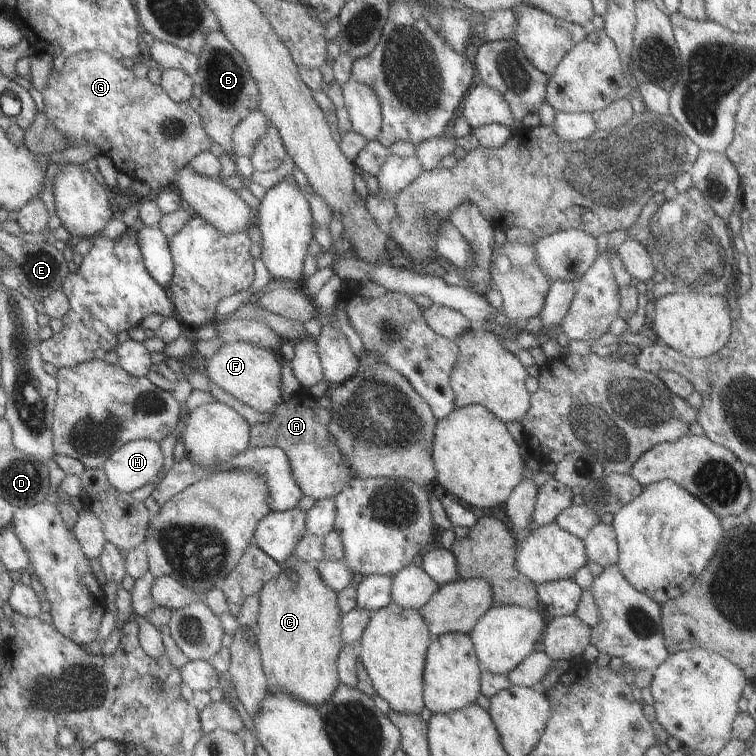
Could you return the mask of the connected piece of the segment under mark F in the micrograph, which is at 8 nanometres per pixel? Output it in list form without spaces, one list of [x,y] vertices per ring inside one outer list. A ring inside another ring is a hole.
[[[230,341],[207,358],[205,376],[209,384],[215,384],[225,394],[233,396],[257,412],[273,412],[281,400],[281,364],[275,352],[245,341]]]

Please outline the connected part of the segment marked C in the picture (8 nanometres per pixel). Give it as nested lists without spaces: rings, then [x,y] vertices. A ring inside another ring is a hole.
[[[291,556],[285,558],[285,568],[277,574],[277,578],[269,580],[261,586],[256,593],[258,598],[259,614],[257,614],[257,634],[255,634],[255,646],[259,654],[259,664],[265,676],[267,694],[269,692],[287,692],[299,702],[319,706],[327,702],[331,692],[338,686],[336,676],[336,658],[340,652],[341,640],[339,640],[339,620],[341,612],[335,604],[335,592],[329,590],[321,580],[319,574],[313,570],[313,566],[295,560]]]

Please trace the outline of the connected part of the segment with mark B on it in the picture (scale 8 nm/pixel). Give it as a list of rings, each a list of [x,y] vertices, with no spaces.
[[[209,30],[205,34],[203,48],[198,55],[198,68],[194,77],[201,87],[199,108],[196,112],[201,116],[203,129],[211,142],[217,143],[223,154],[235,161],[231,146],[231,134],[235,126],[257,108],[259,90],[255,80],[249,74],[247,64],[241,54],[233,48],[229,40],[219,30]]]

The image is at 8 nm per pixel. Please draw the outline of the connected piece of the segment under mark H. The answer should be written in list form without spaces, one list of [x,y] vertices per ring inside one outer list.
[[[133,440],[115,450],[97,468],[103,472],[107,484],[121,493],[130,493],[153,481],[162,468],[163,456],[159,444],[151,440]]]

